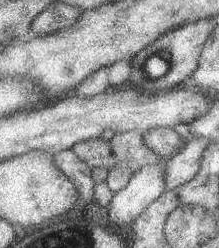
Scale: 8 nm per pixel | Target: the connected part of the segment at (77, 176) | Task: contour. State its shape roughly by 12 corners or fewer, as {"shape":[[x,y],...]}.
{"shape":[[73,150],[55,164],[77,185],[81,200],[95,201],[91,166]]}

